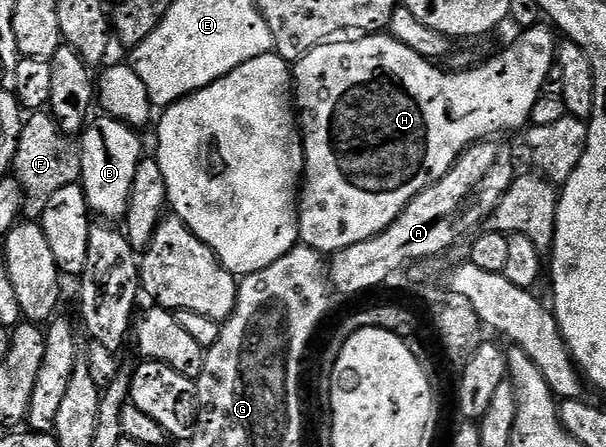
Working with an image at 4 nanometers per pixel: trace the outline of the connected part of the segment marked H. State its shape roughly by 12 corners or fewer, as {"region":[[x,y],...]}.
{"region":[[389,33],[294,60],[299,243],[377,237],[557,63],[442,71]]}

